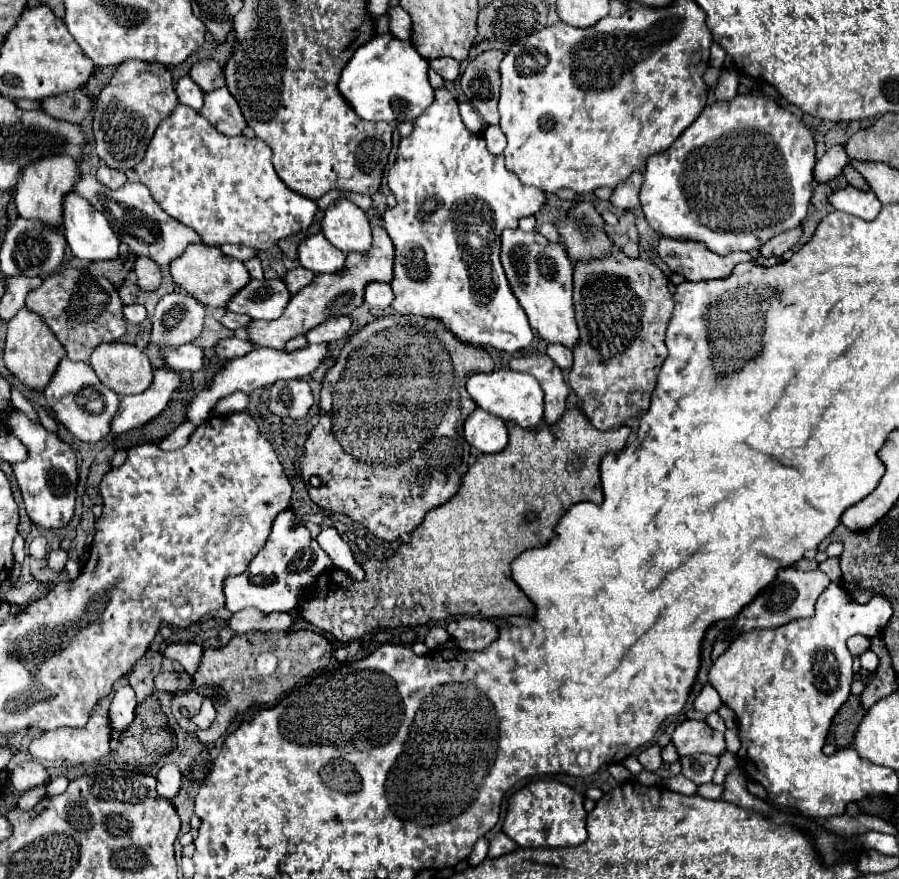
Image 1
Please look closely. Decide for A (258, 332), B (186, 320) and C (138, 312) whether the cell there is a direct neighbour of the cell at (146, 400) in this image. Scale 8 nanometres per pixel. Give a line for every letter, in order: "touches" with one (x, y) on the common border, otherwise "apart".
A: apart
B: touches (162, 370)
C: apart

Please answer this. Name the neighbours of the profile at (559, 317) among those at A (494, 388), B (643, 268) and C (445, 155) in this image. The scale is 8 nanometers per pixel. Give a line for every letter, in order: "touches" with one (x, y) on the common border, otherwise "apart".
A: apart
B: touches (574, 308)
C: touches (509, 283)

